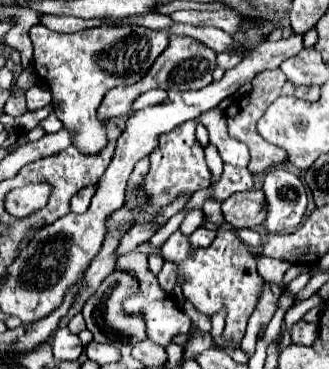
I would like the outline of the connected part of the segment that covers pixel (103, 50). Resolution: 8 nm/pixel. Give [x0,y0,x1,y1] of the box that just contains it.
[29,24,169,156]

